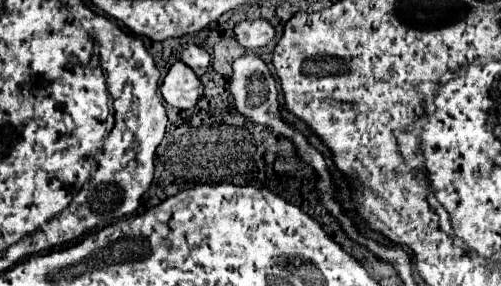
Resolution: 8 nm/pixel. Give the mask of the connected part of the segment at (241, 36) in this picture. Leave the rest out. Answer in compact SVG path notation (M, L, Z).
M264 18L242 20L234 26L234 36L244 48L254 50L266 46L274 38L274 26Z

